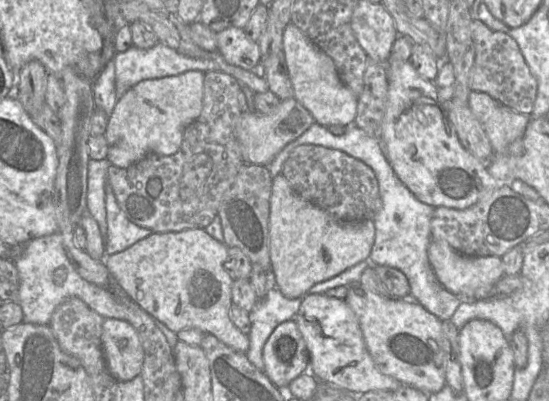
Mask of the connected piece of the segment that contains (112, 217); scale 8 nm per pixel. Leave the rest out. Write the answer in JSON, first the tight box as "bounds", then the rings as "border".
{"bounds":[105,181,153,256],"border":[[[108,181],[105,184],[105,207],[107,219],[105,256],[125,251],[153,233],[149,229],[137,226],[127,218],[120,209]]]}

